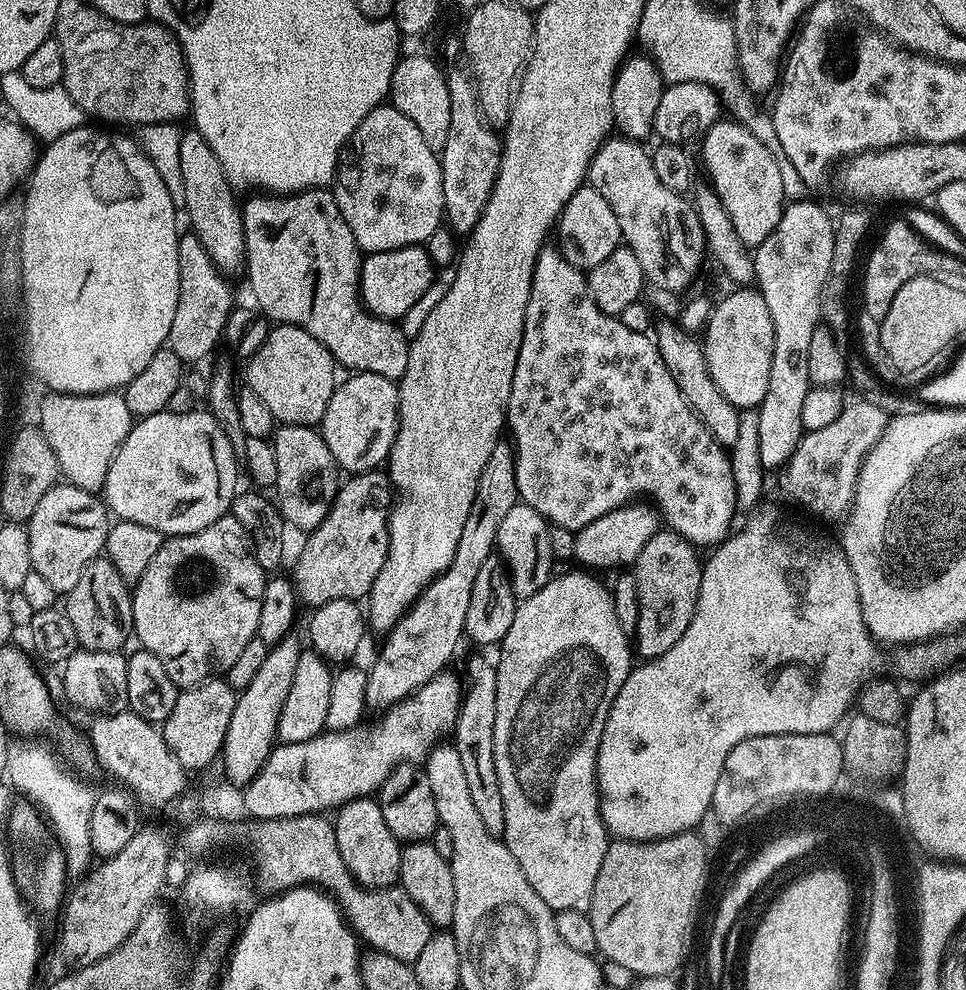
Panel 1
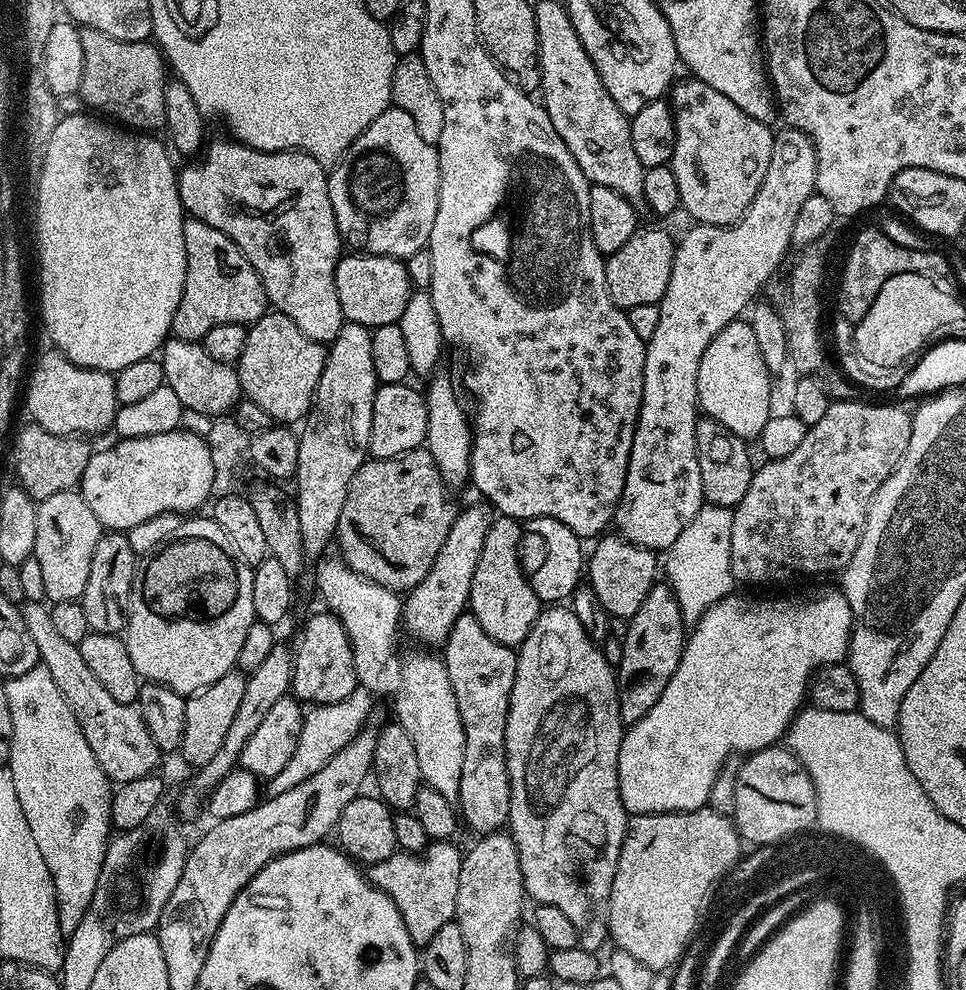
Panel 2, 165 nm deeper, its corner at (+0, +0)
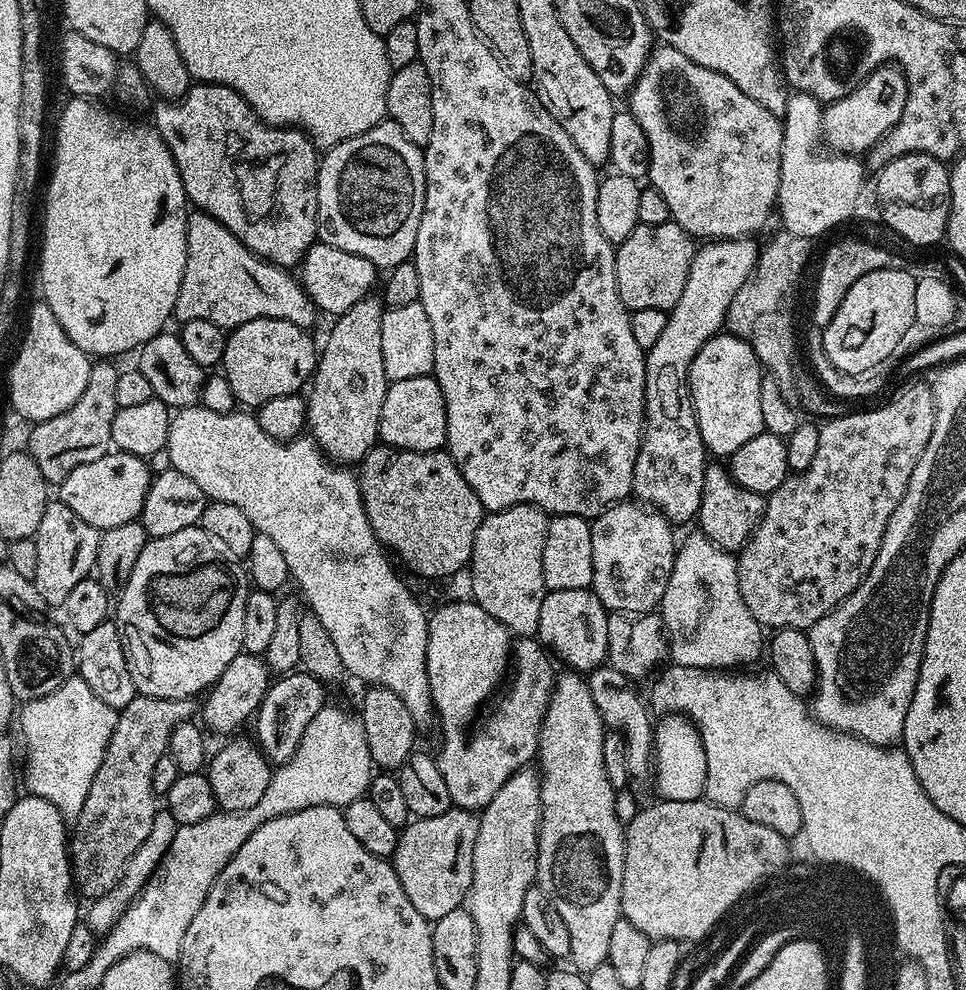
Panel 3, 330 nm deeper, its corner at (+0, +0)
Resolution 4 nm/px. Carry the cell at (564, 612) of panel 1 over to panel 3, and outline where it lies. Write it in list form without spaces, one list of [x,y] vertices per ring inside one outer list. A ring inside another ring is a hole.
[[[565,671],[565,676],[557,675],[554,680],[552,697],[540,727],[540,746],[538,749],[538,775],[540,777],[540,837],[538,838],[538,862],[536,863],[536,879],[538,887],[554,902],[554,910],[562,914],[562,922],[566,922],[566,930],[570,934],[570,964],[575,971],[587,974],[597,966],[602,966],[608,959],[610,950],[610,933],[614,931],[614,922],[622,919],[620,903],[622,902],[622,870],[624,869],[624,833],[625,825],[616,813],[617,789],[610,786],[610,778],[606,778],[606,765],[602,762],[602,746],[606,725],[599,710],[591,698],[587,679],[581,673]]]

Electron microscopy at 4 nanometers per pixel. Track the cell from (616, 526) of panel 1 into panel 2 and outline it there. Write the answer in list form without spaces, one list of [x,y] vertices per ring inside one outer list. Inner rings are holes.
[[[784,126],[781,127],[781,129],[781,132],[777,131],[772,137],[772,145],[770,146],[770,166],[766,166],[766,178],[762,178],[762,186],[758,186],[758,194],[754,194],[754,198],[750,202],[748,209],[744,211],[743,216],[741,216],[735,224],[729,224],[727,226],[702,224],[699,222],[693,223],[691,225],[693,228],[690,229],[684,237],[679,237],[676,245],[674,266],[670,270],[670,282],[666,286],[666,294],[661,298],[658,311],[656,312],[658,326],[654,326],[654,338],[650,338],[646,341],[644,350],[644,389],[642,390],[642,398],[640,399],[640,417],[636,419],[636,433],[634,434],[634,442],[632,443],[630,458],[628,459],[626,482],[624,483],[624,489],[620,495],[620,500],[616,503],[616,514],[614,517],[615,531],[631,544],[637,544],[643,548],[651,548],[653,550],[669,549],[682,530],[684,530],[695,515],[698,514],[700,508],[706,504],[704,491],[702,490],[702,470],[698,466],[698,447],[695,446],[695,426],[698,419],[696,391],[698,390],[698,366],[702,362],[702,354],[706,354],[706,346],[710,346],[710,342],[716,337],[718,330],[722,330],[726,327],[731,320],[741,319],[741,317],[745,315],[749,305],[760,296],[758,295],[760,287],[775,274],[776,267],[783,262],[784,255],[787,254],[788,248],[791,249],[793,247],[792,235],[794,234],[794,221],[798,219],[798,214],[802,210],[802,205],[805,204],[806,198],[810,198],[816,192],[816,151],[812,145],[811,138],[809,138],[805,132],[797,128]]]

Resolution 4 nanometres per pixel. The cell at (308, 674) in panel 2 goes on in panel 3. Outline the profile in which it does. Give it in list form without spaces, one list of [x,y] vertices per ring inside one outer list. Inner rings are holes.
[[[293,670],[281,675],[279,680],[280,688],[269,687],[268,693],[264,695],[260,709],[256,711],[254,717],[255,743],[260,745],[260,751],[276,766],[286,763],[294,754],[294,750],[298,750],[298,742],[302,738],[302,734],[306,734],[306,726],[310,726],[314,714],[318,714],[318,710],[322,710],[326,706],[325,685],[309,672]]]

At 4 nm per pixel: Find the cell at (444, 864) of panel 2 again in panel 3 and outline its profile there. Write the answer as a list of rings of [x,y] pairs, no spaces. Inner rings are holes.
[[[452,806],[435,818],[413,819],[399,829],[396,853],[390,857],[390,863],[398,874],[398,882],[402,882],[402,890],[406,890],[406,898],[410,898],[414,910],[418,910],[422,918],[434,922],[450,914],[450,910],[458,910],[467,901],[474,878],[474,842],[478,842],[479,825],[480,818],[477,813]]]

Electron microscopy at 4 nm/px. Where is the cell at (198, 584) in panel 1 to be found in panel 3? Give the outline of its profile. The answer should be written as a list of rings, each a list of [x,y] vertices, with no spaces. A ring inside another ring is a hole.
[[[202,527],[178,530],[178,534],[166,534],[166,538],[157,540],[149,539],[142,554],[138,554],[138,562],[134,562],[134,570],[130,570],[130,578],[126,586],[120,589],[118,599],[114,604],[114,620],[120,630],[120,636],[124,639],[124,653],[128,655],[128,669],[134,678],[134,686],[137,693],[142,696],[153,696],[154,698],[174,698],[175,700],[186,700],[196,698],[205,690],[215,684],[217,678],[234,662],[234,658],[242,651],[242,618],[246,614],[246,598],[250,591],[250,577],[242,563],[241,557],[230,554],[230,549],[225,546],[214,534],[206,534]]]

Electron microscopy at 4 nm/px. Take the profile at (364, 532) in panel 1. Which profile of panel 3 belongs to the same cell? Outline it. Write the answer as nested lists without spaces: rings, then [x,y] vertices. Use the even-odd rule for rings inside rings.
[[[377,446],[360,461],[358,479],[372,533],[389,553],[396,552],[397,558],[410,571],[428,580],[436,580],[439,576],[452,576],[469,567],[474,538],[478,526],[484,521],[486,509],[482,502],[478,502],[478,494],[470,490],[470,482],[462,478],[462,470],[458,470],[454,458],[447,451],[403,452],[401,448]]]

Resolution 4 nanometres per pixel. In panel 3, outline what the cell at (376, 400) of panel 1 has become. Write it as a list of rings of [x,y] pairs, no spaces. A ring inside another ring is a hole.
[[[435,376],[402,378],[389,383],[380,415],[380,440],[403,452],[439,452],[448,443],[446,402]]]

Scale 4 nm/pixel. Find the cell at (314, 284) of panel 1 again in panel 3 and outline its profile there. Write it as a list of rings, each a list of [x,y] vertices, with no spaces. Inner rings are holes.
[[[193,83],[188,93],[180,97],[179,100],[160,102],[160,105],[156,109],[154,108],[151,109],[151,112],[153,111],[153,121],[151,120],[151,123],[154,125],[158,135],[166,142],[166,146],[178,166],[178,174],[182,178],[182,186],[184,187],[187,203],[193,209],[210,214],[218,222],[222,222],[222,226],[226,226],[226,230],[230,230],[230,234],[234,234],[234,238],[241,240],[255,256],[261,256],[264,260],[278,265],[279,268],[295,269],[300,261],[303,260],[304,253],[308,251],[311,244],[317,243],[318,240],[316,235],[316,215],[318,214],[316,169],[318,167],[318,149],[312,143],[308,133],[291,126],[273,126],[264,123],[258,113],[239,94],[221,84]]]

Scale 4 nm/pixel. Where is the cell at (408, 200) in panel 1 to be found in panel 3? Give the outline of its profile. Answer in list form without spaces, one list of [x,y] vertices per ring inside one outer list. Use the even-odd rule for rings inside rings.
[[[383,119],[378,126],[358,134],[341,144],[335,144],[323,153],[316,169],[316,189],[318,190],[318,214],[316,215],[316,235],[319,243],[329,244],[343,252],[358,254],[366,258],[377,270],[391,270],[410,260],[414,250],[414,242],[418,238],[418,222],[422,222],[422,210],[424,209],[424,191],[426,190],[426,174],[424,173],[423,151],[406,134],[402,134],[402,126],[398,126],[390,119]]]

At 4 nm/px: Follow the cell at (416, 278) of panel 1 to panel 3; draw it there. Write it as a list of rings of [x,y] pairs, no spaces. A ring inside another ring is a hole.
[[[311,244],[298,265],[298,279],[304,293],[312,299],[321,313],[329,312],[332,318],[341,316],[354,302],[362,302],[373,291],[378,270],[366,258],[338,250],[329,244]]]

